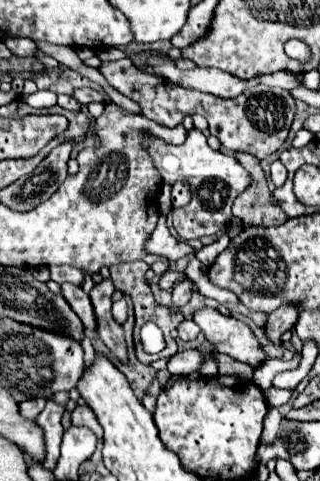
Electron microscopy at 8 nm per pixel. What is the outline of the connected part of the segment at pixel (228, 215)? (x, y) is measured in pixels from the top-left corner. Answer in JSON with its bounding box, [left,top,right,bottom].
[142,127,250,241]

